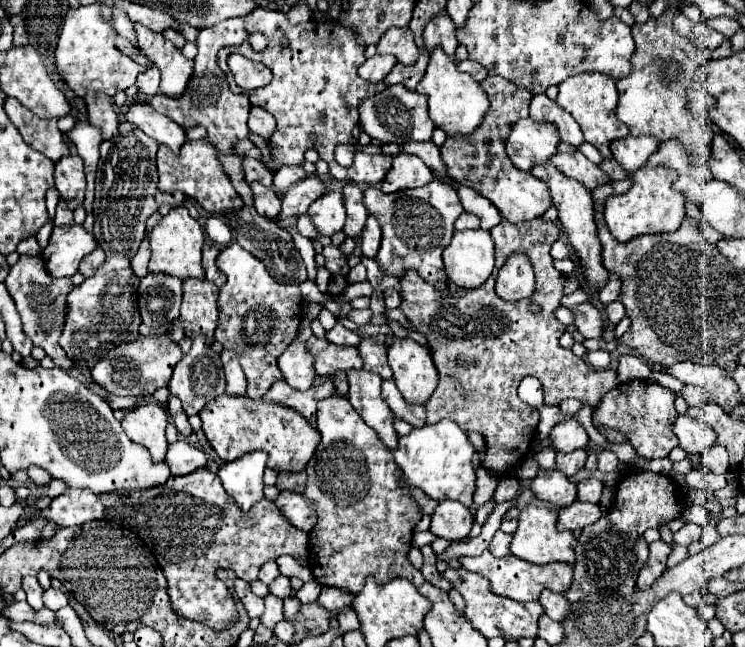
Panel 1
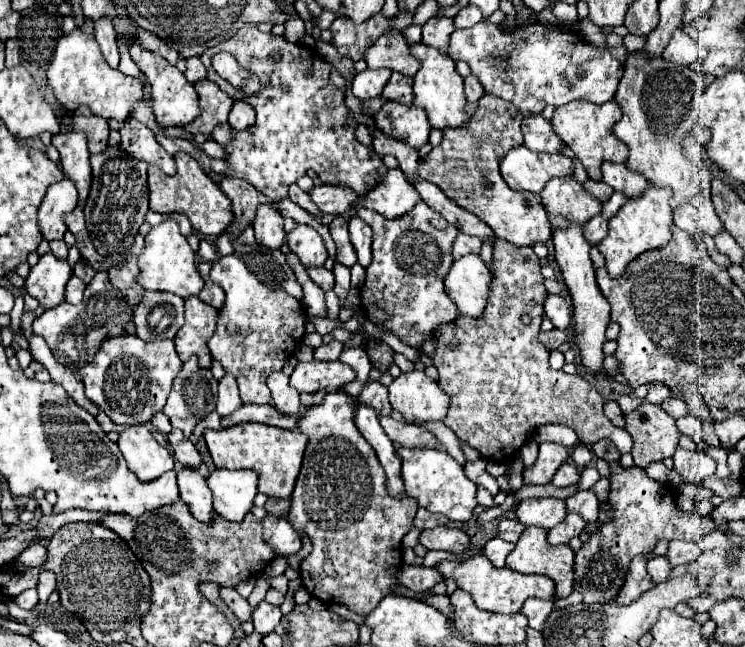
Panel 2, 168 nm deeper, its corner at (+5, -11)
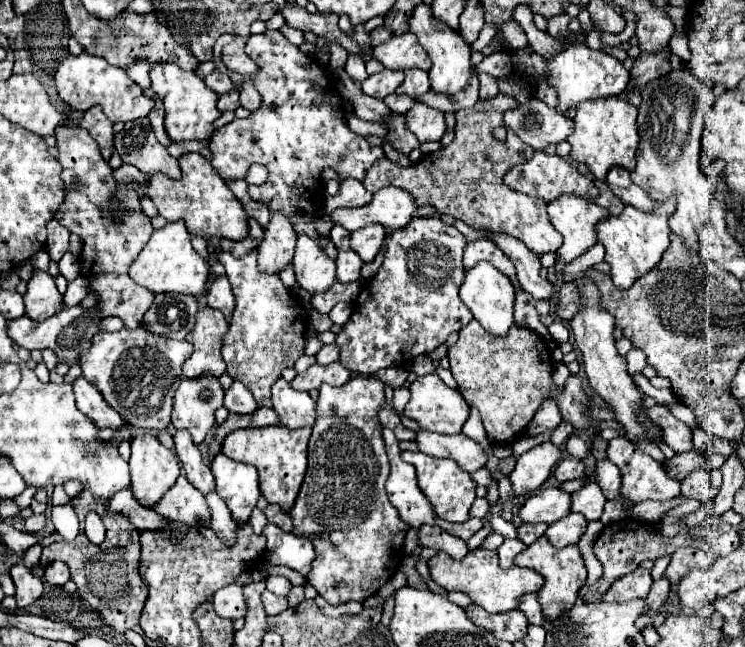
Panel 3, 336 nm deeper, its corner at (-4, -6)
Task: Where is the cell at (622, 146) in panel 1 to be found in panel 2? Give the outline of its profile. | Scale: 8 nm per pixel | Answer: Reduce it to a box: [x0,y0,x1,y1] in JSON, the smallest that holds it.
[602,162,650,198]

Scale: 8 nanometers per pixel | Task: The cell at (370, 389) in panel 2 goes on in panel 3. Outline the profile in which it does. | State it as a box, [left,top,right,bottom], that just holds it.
[379,405,401,429]

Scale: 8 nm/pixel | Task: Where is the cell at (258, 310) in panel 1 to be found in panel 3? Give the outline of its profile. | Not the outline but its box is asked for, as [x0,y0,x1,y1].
[219,249,309,407]

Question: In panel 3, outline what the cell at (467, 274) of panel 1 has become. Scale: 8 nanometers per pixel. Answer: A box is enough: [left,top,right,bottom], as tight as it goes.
[459,261,515,335]

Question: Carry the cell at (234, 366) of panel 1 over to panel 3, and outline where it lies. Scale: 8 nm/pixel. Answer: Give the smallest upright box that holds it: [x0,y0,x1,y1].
[225,381,257,413]

